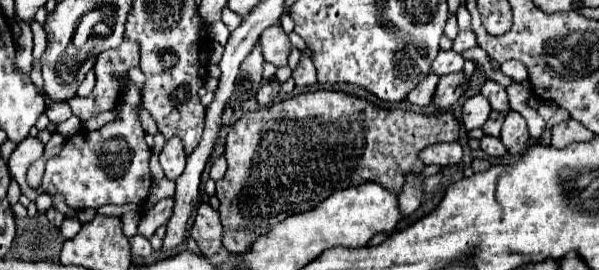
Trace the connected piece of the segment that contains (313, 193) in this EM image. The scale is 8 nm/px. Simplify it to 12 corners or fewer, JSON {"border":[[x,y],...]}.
{"border":[[343,92],[247,112],[217,182],[223,246],[251,250],[349,186],[399,194],[453,114]]}

